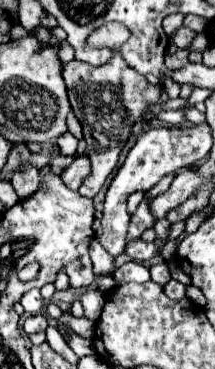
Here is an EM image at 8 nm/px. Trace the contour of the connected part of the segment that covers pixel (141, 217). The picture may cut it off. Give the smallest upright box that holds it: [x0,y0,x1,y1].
[127,200,153,244]

